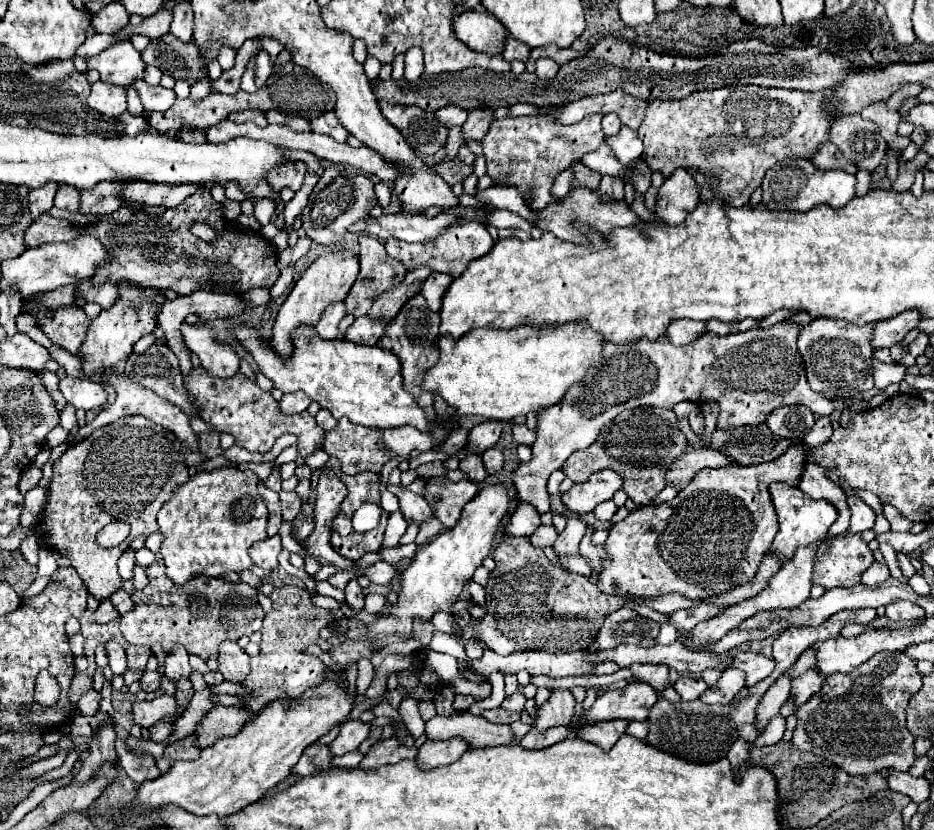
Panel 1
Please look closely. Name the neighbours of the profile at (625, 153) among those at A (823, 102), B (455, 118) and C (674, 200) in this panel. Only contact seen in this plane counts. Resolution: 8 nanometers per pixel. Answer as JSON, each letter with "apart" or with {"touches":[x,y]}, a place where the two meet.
{"A":{"touches":[642,143]},"B":"apart","C":"apart"}

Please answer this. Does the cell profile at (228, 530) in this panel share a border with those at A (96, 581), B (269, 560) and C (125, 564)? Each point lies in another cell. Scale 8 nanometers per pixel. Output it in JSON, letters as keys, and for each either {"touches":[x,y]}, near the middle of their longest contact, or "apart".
{"A":{"touches":[167,501]},"B":{"touches":[250,550]},"C":"apart"}

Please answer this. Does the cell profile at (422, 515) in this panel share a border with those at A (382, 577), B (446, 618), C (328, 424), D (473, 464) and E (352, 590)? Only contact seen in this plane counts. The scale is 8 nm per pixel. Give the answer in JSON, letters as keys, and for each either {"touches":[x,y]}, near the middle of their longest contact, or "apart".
{"A":"apart","B":"apart","C":"apart","D":"apart","E":"apart"}

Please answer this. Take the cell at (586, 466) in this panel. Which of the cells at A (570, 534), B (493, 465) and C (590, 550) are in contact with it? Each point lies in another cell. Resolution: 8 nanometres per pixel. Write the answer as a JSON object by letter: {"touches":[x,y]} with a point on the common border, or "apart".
{"A":"apart","B":"apart","C":"apart"}

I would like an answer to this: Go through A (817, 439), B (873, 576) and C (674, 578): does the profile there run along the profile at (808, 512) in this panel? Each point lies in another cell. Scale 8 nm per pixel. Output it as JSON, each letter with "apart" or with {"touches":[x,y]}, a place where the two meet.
{"A":"apart","B":"apart","C":{"touches":[774,506]}}

